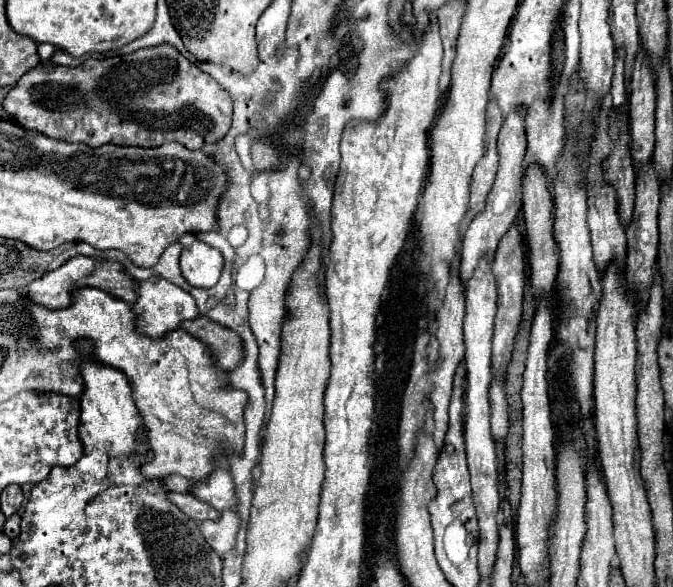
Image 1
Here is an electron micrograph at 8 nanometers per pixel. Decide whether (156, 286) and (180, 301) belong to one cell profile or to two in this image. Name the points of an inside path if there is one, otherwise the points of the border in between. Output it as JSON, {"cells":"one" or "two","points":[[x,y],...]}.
{"cells":"one","points":[[170,287]]}

